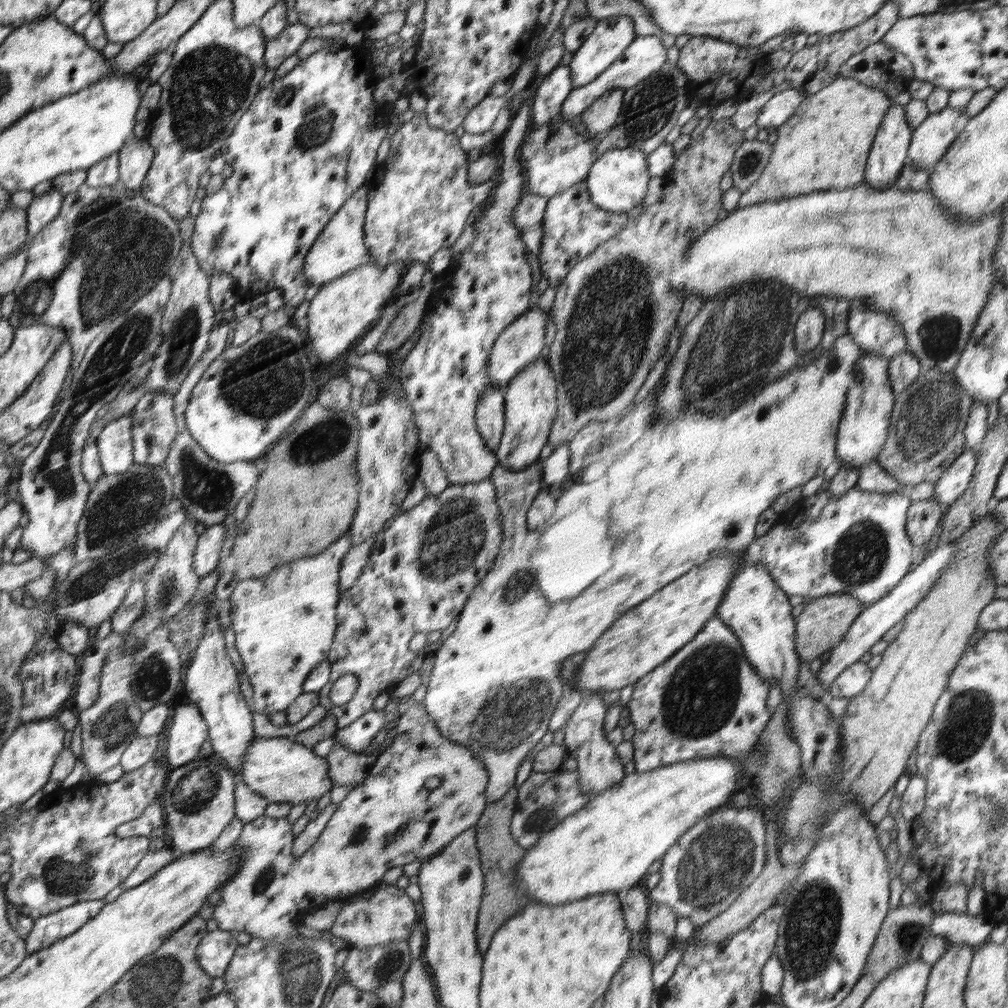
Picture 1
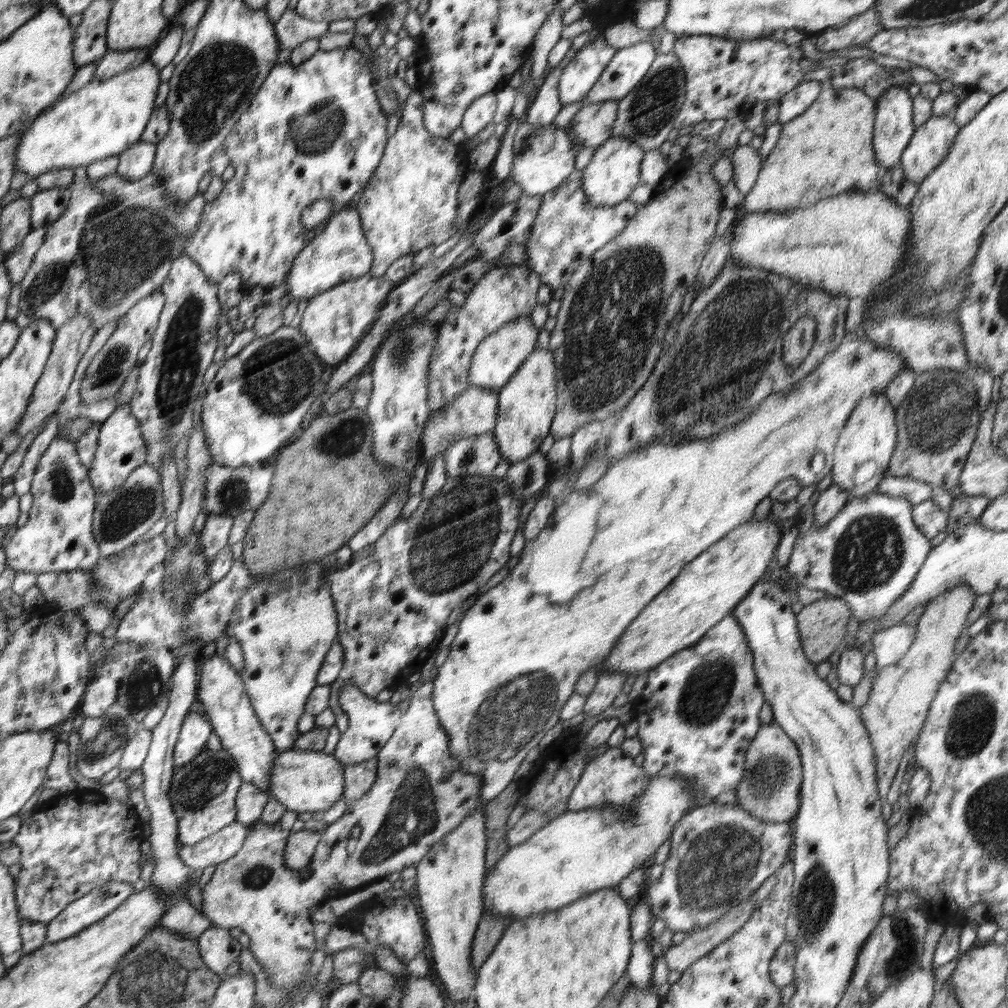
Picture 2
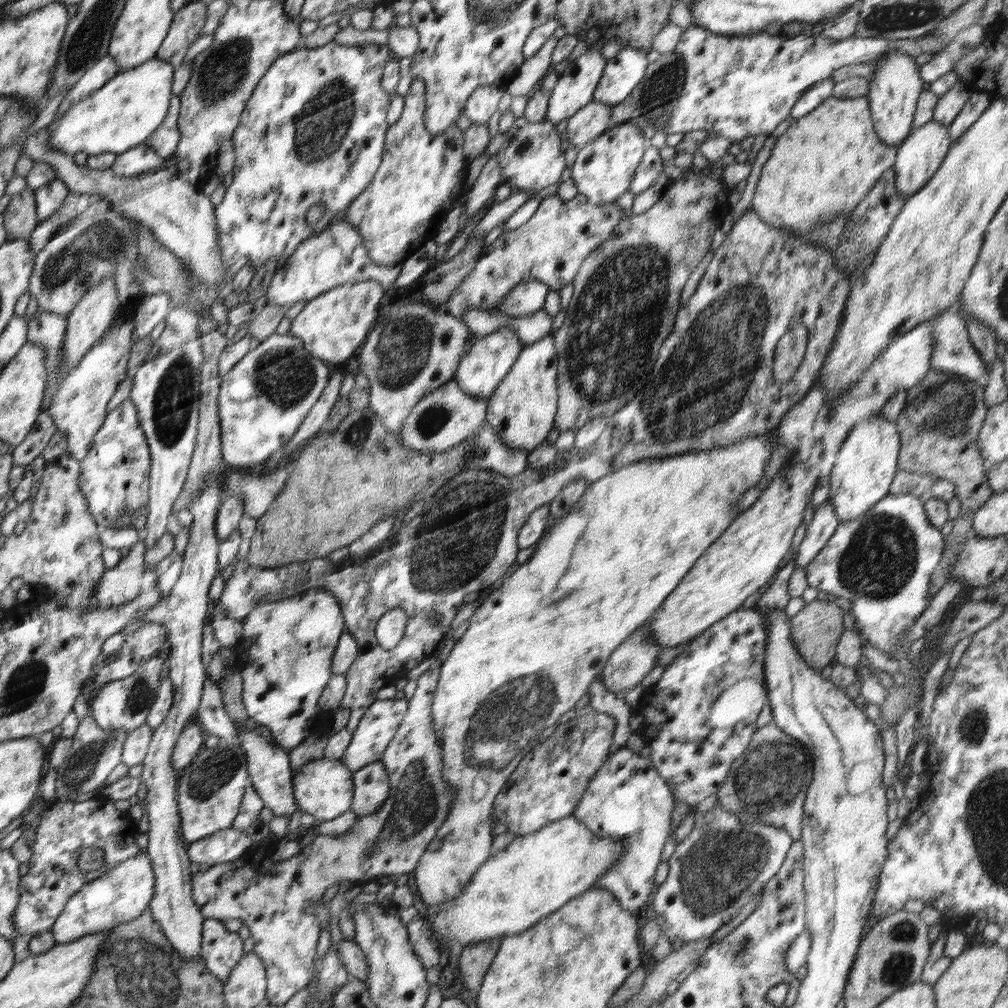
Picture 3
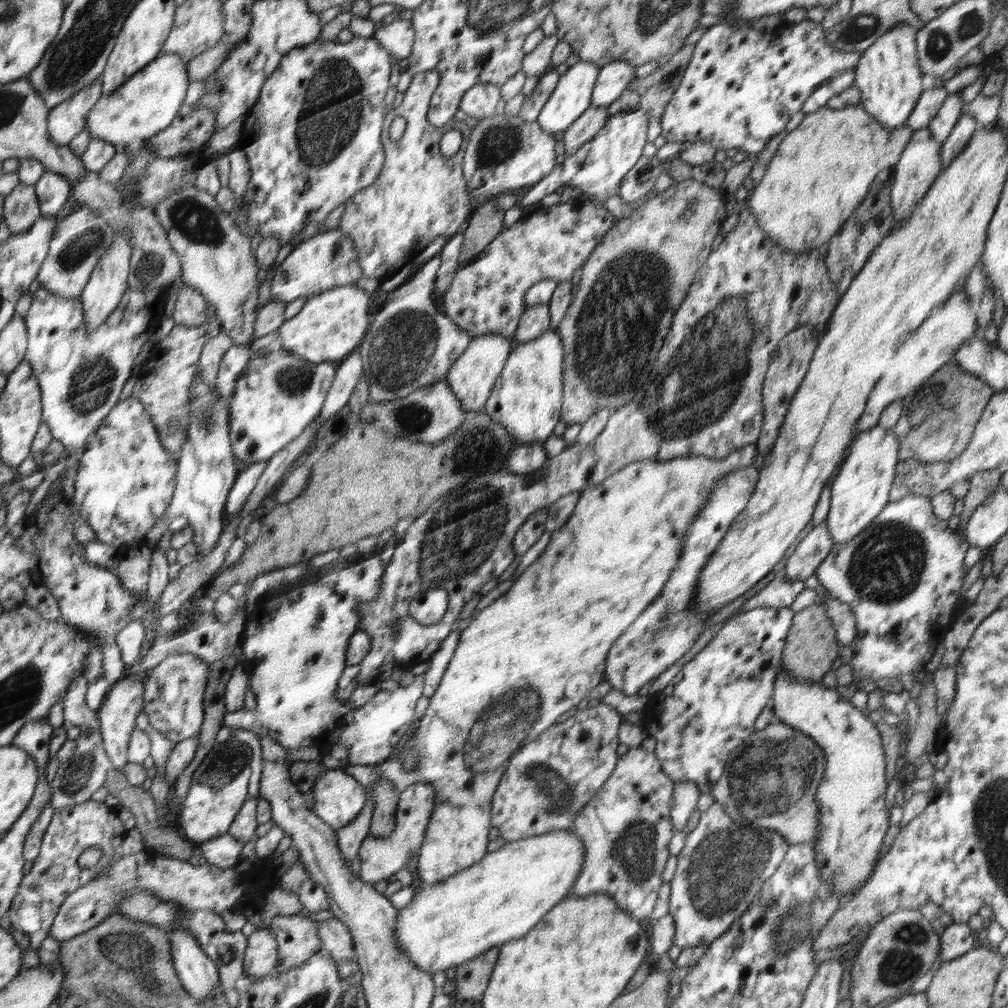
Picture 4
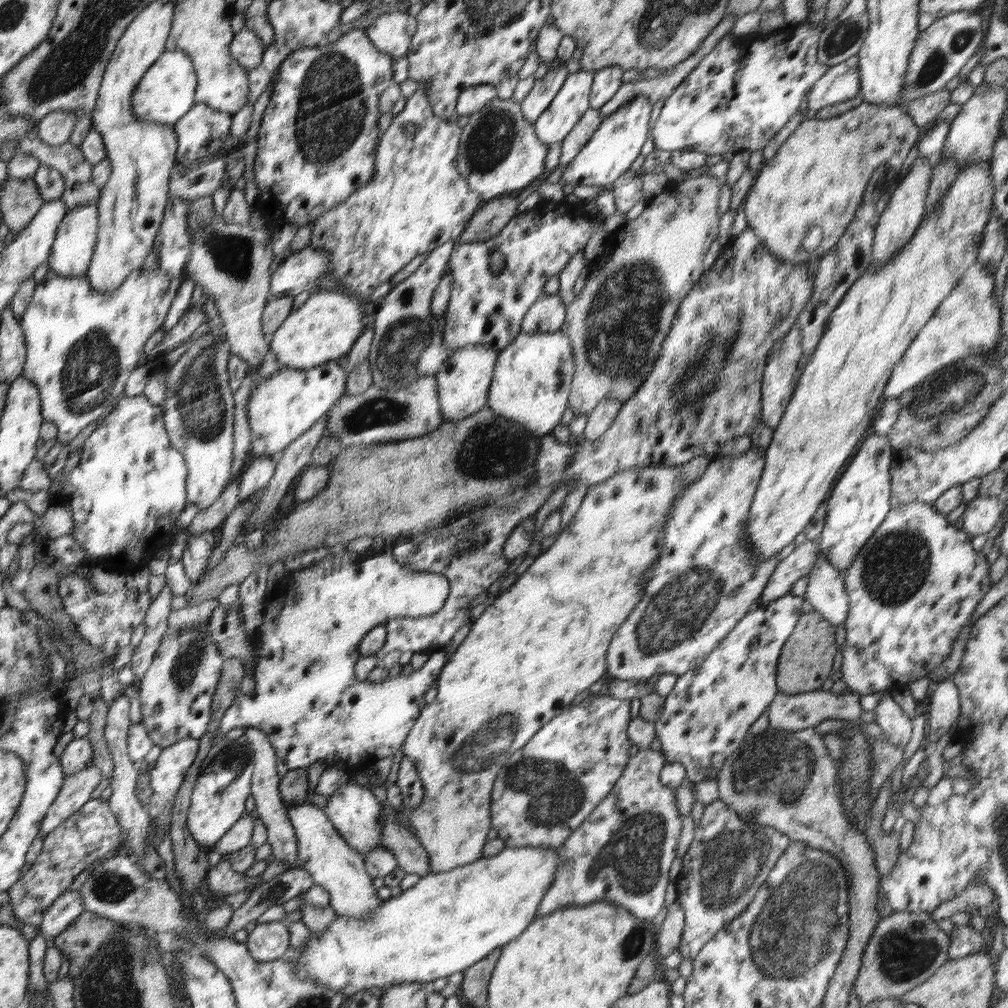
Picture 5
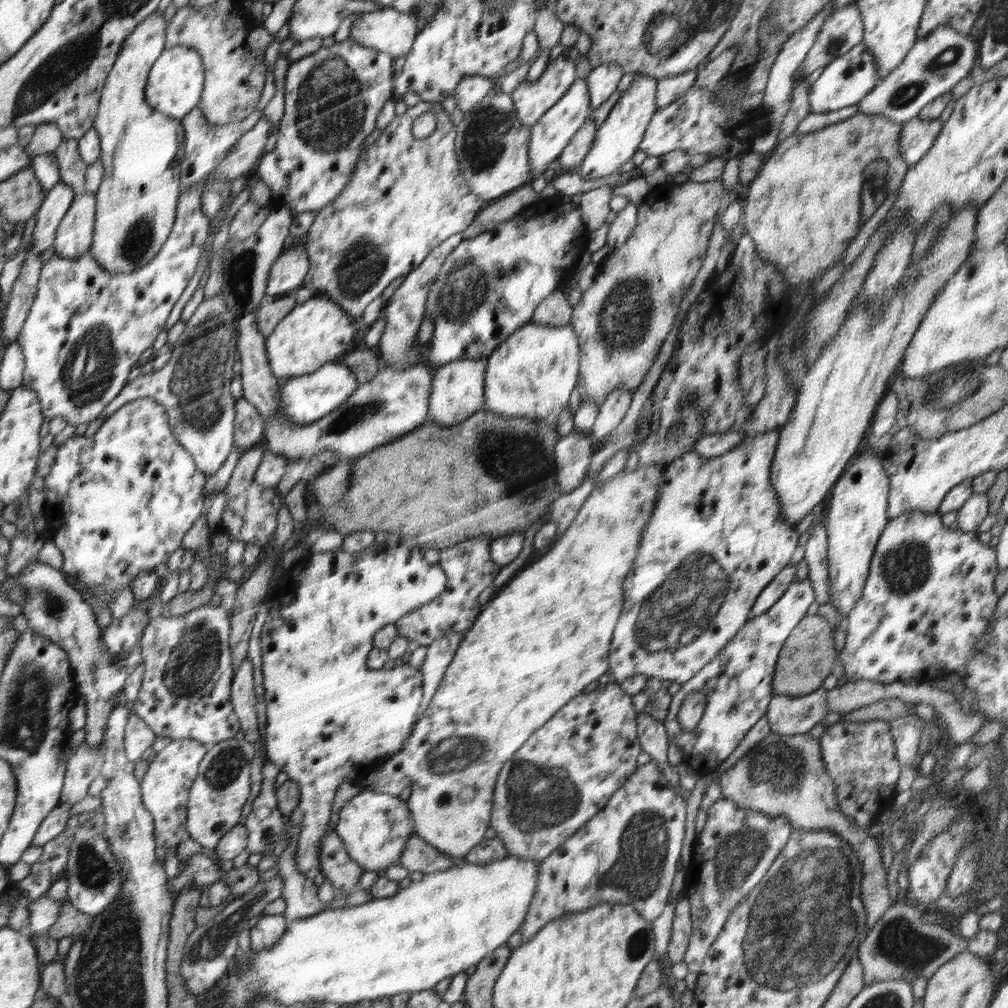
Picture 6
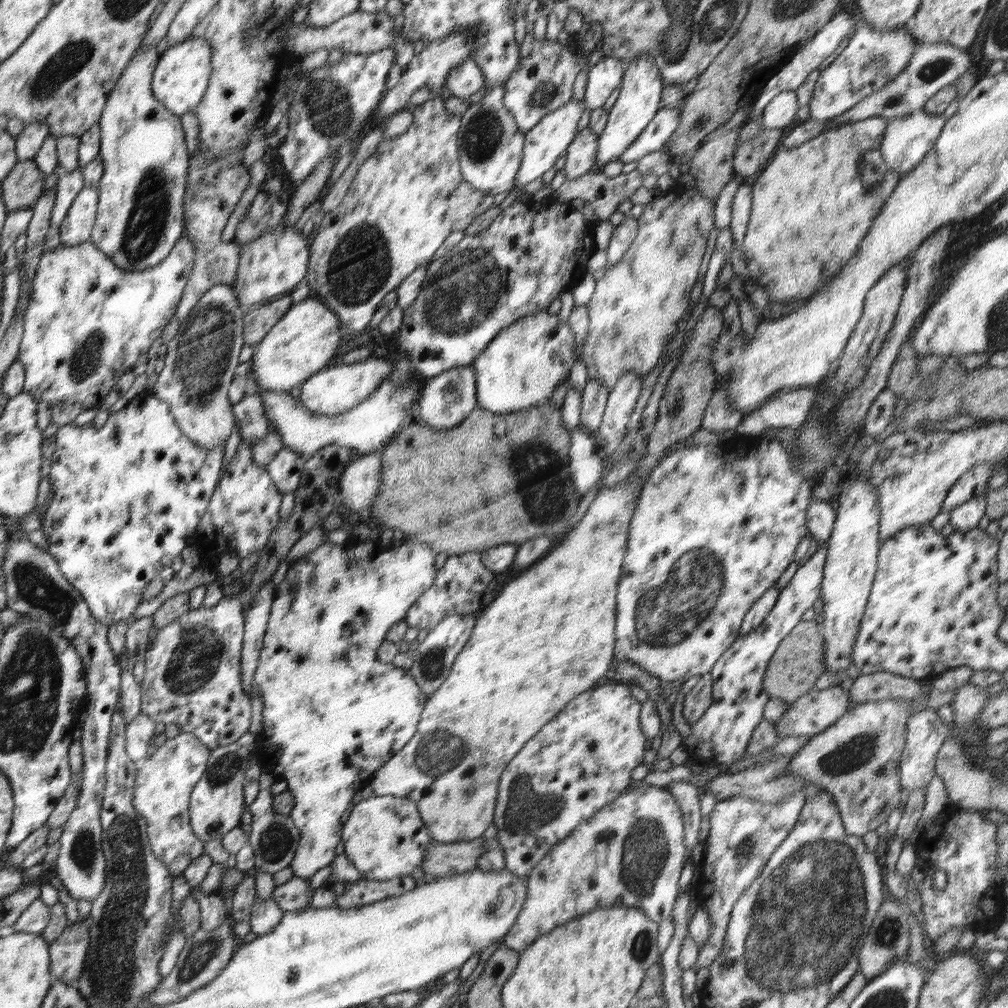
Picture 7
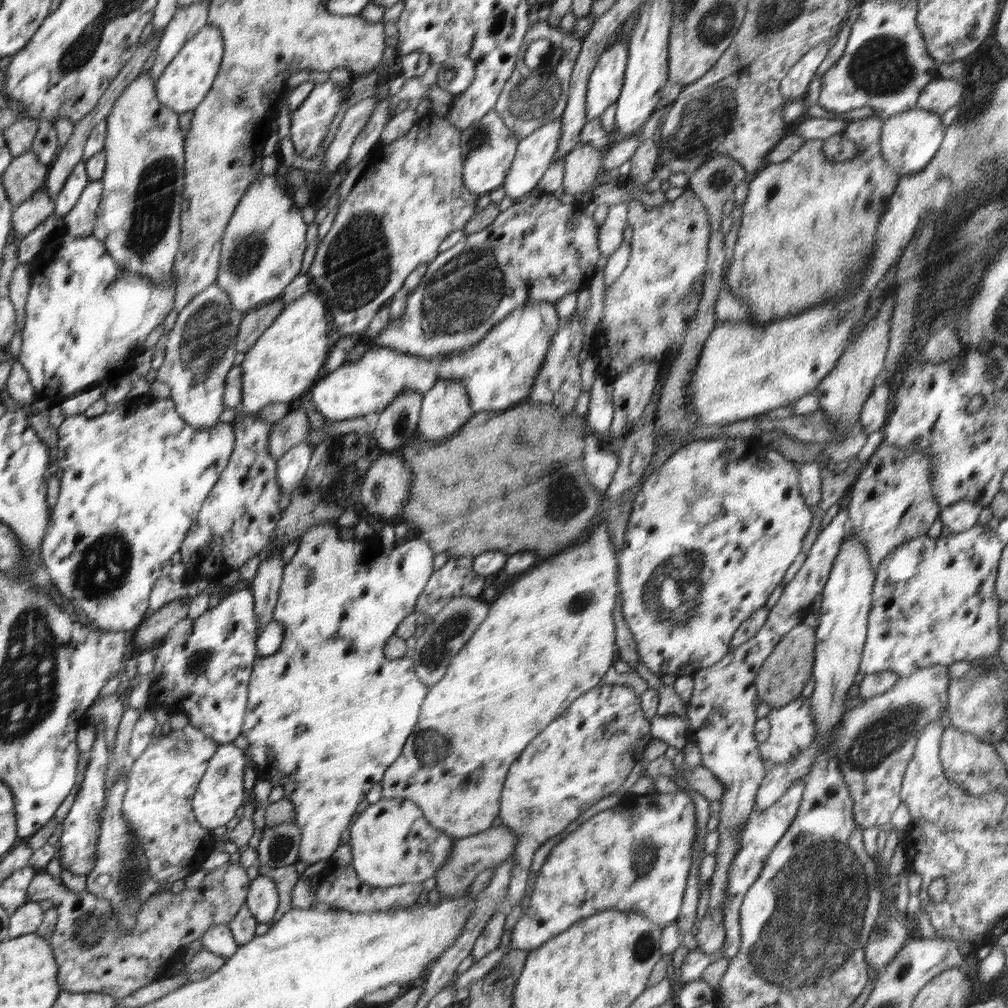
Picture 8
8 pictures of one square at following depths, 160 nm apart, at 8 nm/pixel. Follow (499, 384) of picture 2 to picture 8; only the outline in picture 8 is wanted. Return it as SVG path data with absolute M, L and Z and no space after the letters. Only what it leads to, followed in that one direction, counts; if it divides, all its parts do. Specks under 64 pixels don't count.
M440 380L422 395L417 434L434 443L449 439L475 414L465 386L457 380Z

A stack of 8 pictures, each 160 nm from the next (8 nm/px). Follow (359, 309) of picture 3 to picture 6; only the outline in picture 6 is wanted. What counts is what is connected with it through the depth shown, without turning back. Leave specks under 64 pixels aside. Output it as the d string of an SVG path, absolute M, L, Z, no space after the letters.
M315 295L297 304L266 337L265 346L270 370L276 378L294 378L312 374L326 362L350 350L354 338L352 317L338 303L328 297Z

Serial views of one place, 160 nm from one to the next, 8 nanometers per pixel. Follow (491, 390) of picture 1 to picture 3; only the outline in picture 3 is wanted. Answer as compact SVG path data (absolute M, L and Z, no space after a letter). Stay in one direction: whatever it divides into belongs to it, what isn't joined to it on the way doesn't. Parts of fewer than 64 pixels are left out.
M450 380L427 394L412 409L401 428L400 440L404 447L419 450L422 454L446 452L484 428L486 411L487 399L469 395L455 380Z

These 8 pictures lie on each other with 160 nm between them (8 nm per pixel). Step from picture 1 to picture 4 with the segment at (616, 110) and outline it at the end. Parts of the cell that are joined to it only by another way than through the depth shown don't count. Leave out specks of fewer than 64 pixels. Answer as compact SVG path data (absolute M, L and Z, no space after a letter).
M590 106L578 120L574 120L574 124L562 136L566 150L565 157L577 152L578 148L592 139L604 127L604 124L607 124L608 118L606 107Z

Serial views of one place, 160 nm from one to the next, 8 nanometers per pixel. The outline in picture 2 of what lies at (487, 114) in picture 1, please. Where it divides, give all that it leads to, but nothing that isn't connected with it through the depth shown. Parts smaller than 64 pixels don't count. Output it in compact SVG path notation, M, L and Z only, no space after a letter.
M492 92L478 96L463 114L462 130L467 138L475 137L488 124L497 122L495 111L497 108L497 94Z

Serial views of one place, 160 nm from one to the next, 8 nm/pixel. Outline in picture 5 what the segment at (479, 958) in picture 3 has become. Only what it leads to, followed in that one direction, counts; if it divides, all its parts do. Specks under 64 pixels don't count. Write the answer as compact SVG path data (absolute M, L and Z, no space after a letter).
M501 947L492 950L488 956L463 970L464 977L459 994L467 998L472 1005L481 1007L487 1004L487 986L501 952Z

